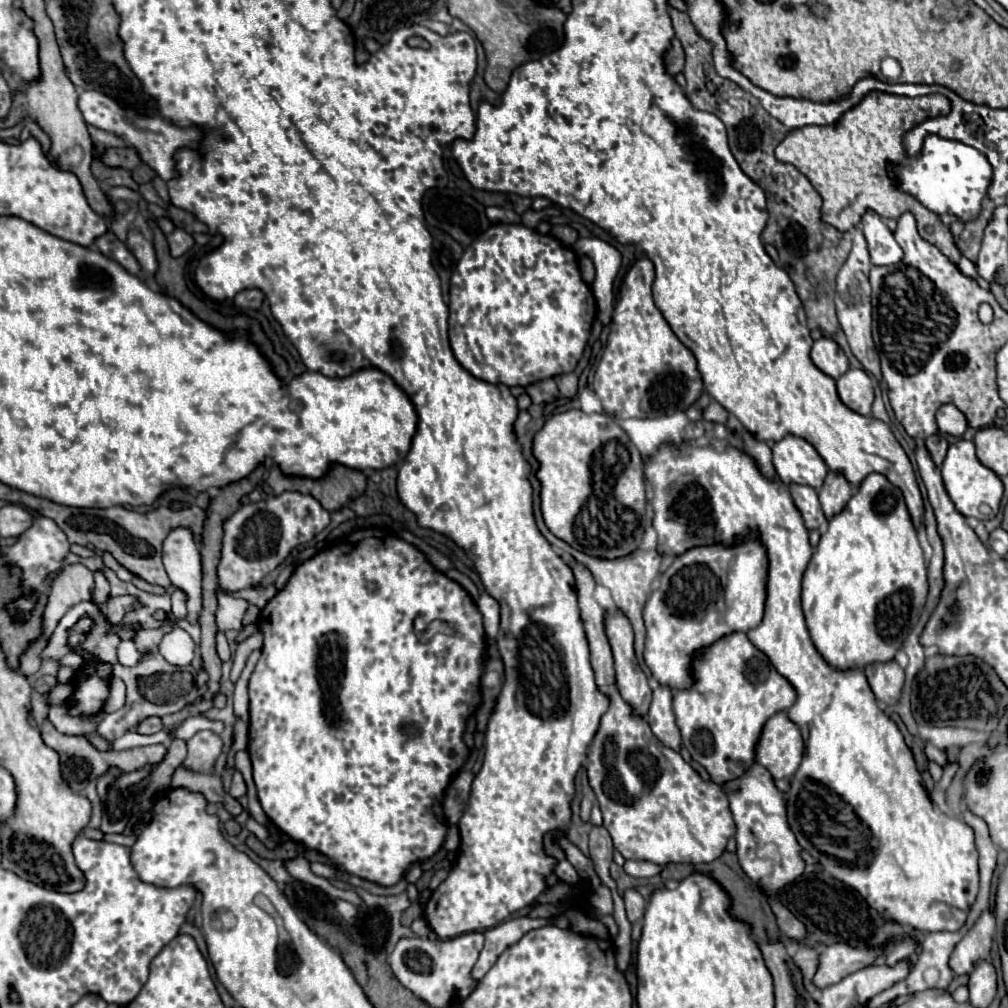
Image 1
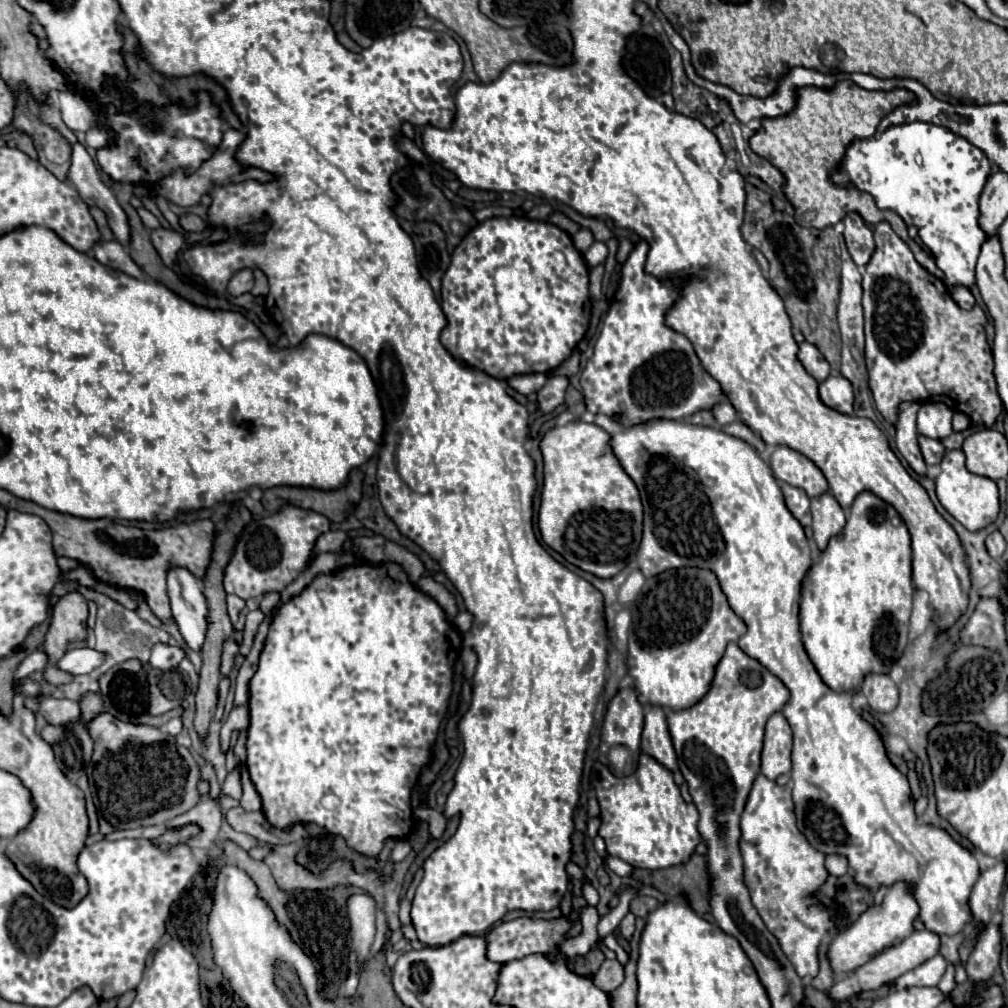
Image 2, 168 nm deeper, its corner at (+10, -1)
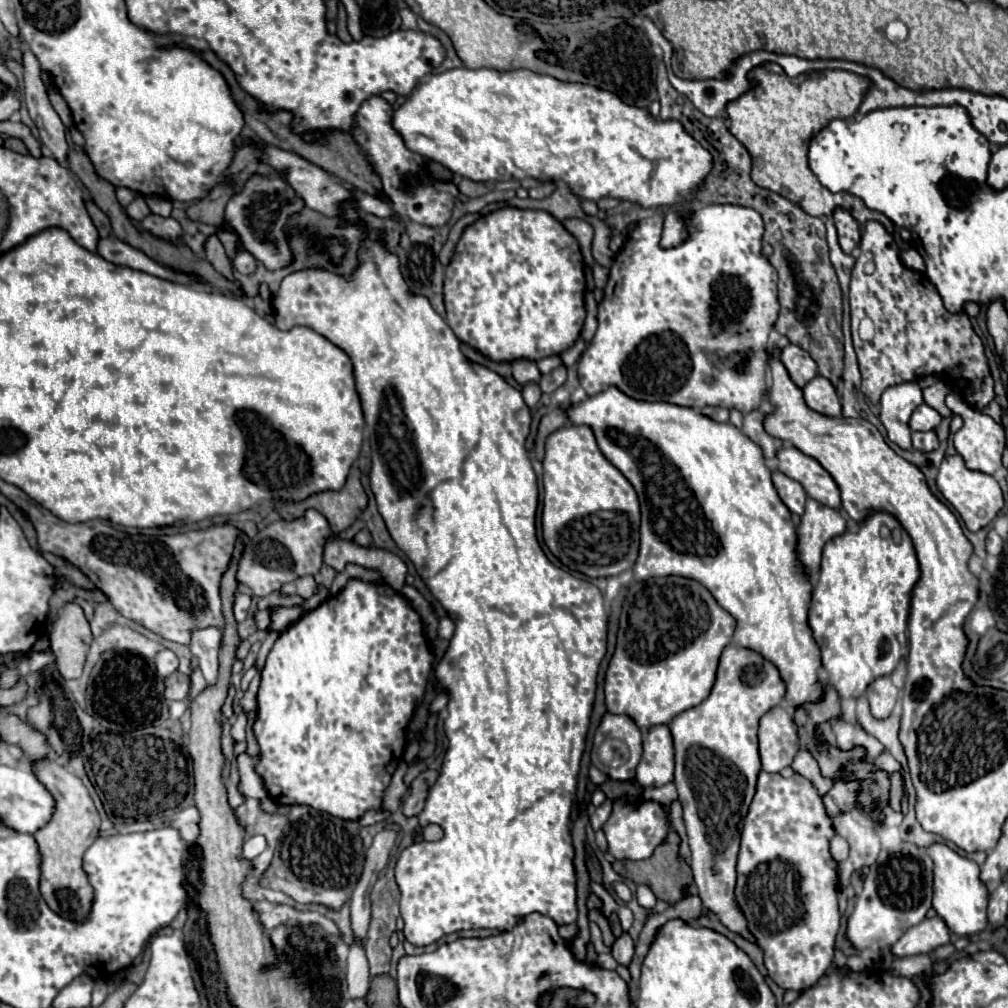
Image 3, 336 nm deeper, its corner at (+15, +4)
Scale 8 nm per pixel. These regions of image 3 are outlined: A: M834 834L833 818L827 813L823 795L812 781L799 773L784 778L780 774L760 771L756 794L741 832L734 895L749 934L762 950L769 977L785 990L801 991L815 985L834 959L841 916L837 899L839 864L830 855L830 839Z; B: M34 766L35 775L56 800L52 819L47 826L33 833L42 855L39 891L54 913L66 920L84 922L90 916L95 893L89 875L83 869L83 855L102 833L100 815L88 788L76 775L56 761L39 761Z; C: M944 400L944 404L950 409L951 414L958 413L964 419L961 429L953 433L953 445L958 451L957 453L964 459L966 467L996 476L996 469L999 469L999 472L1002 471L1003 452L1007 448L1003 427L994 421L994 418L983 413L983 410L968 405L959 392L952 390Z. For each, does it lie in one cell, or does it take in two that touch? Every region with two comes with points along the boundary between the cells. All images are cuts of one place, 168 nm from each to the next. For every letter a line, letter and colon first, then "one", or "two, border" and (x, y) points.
A: one
B: one
C: one

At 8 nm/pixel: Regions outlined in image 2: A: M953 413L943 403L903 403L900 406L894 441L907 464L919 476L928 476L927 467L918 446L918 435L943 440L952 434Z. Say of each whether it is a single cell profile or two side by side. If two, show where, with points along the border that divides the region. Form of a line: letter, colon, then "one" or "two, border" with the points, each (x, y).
A: two, border (921, 404), (915, 416), (915, 428), (918, 434)

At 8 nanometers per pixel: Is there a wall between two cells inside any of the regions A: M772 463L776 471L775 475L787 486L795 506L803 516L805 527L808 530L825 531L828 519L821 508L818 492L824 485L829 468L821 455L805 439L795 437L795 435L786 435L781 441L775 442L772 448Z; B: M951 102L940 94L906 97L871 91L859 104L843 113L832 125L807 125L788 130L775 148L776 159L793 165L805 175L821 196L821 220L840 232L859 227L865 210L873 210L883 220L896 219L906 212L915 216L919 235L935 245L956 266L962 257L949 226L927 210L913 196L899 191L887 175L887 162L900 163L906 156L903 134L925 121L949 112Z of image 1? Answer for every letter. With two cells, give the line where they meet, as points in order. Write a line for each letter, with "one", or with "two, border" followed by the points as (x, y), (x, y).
A: two, border (787, 486), (791, 483), (805, 484), (812, 486), (818, 491)
B: one

